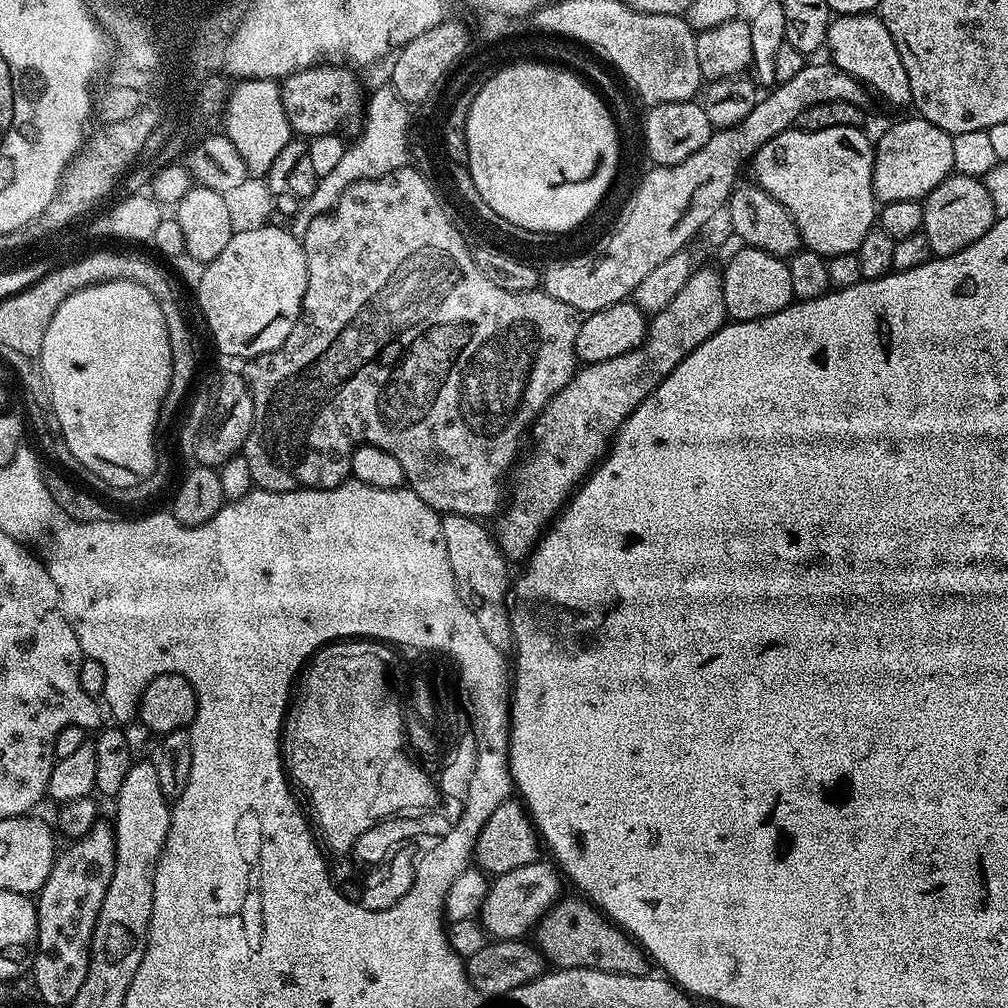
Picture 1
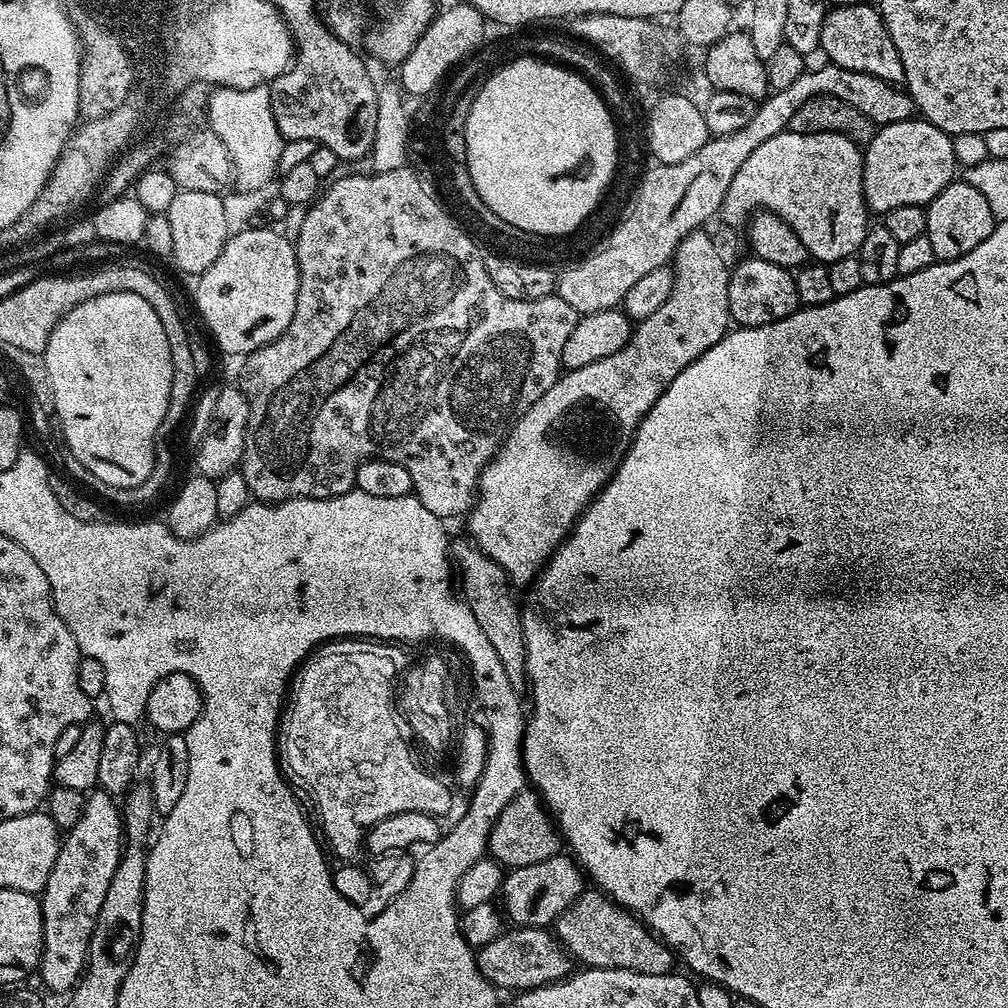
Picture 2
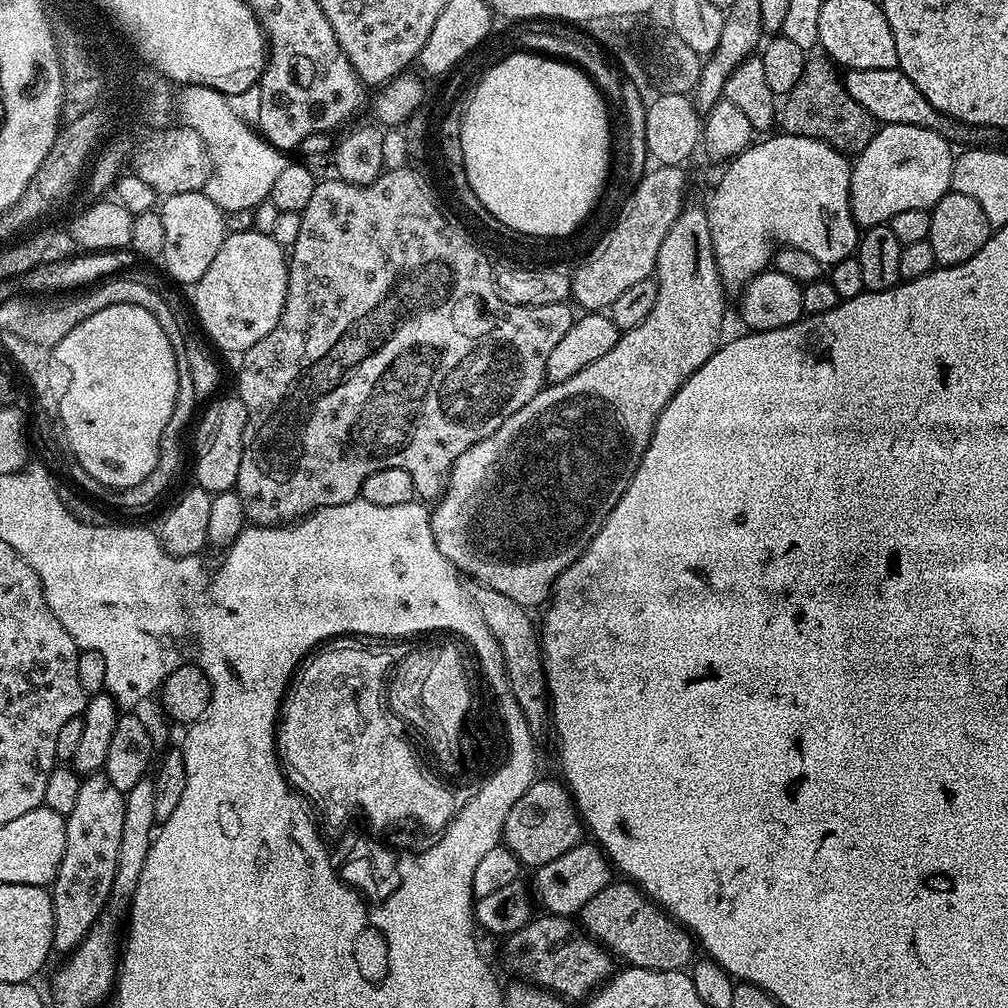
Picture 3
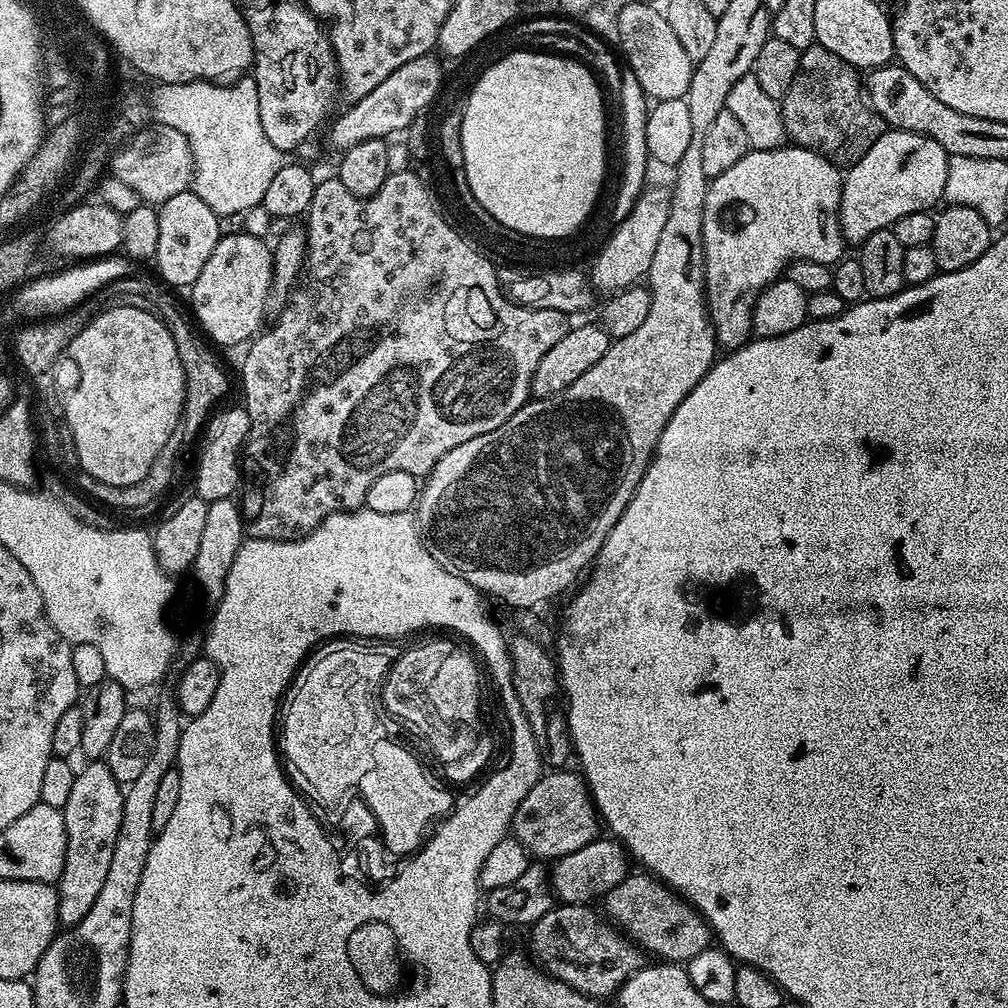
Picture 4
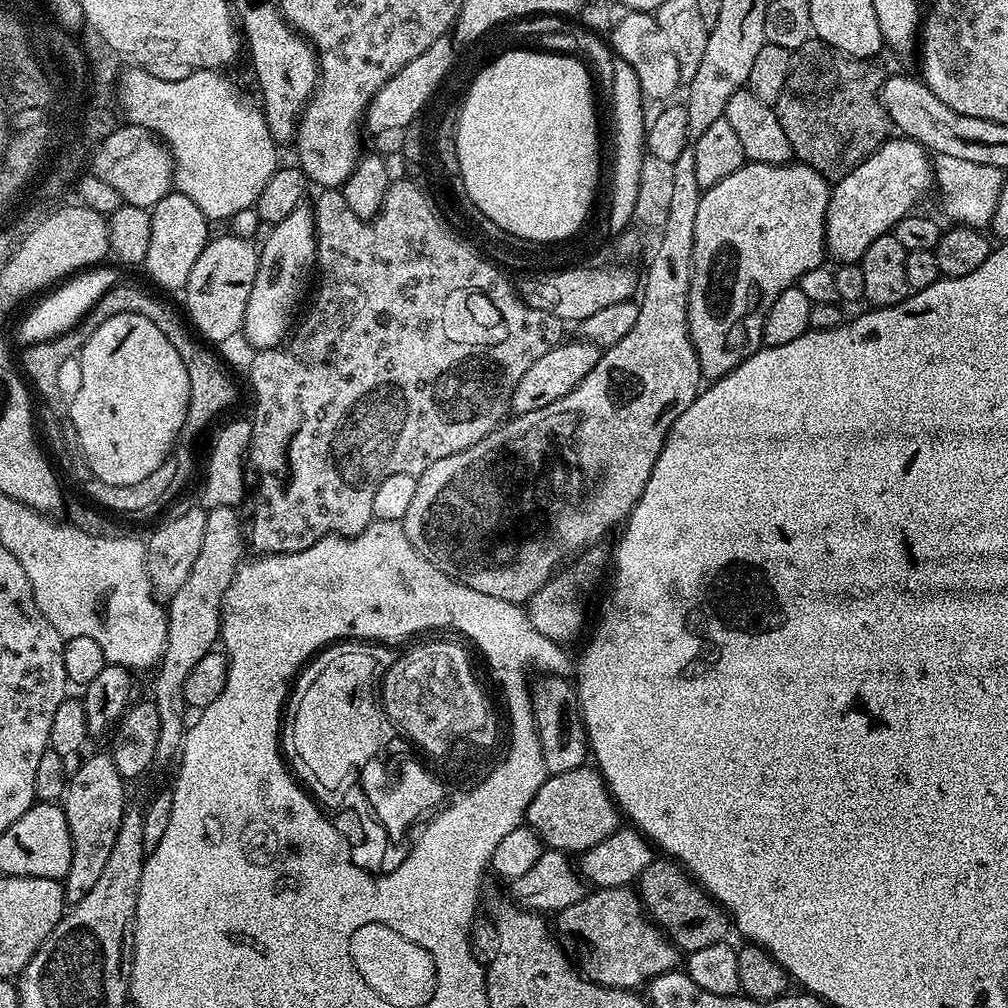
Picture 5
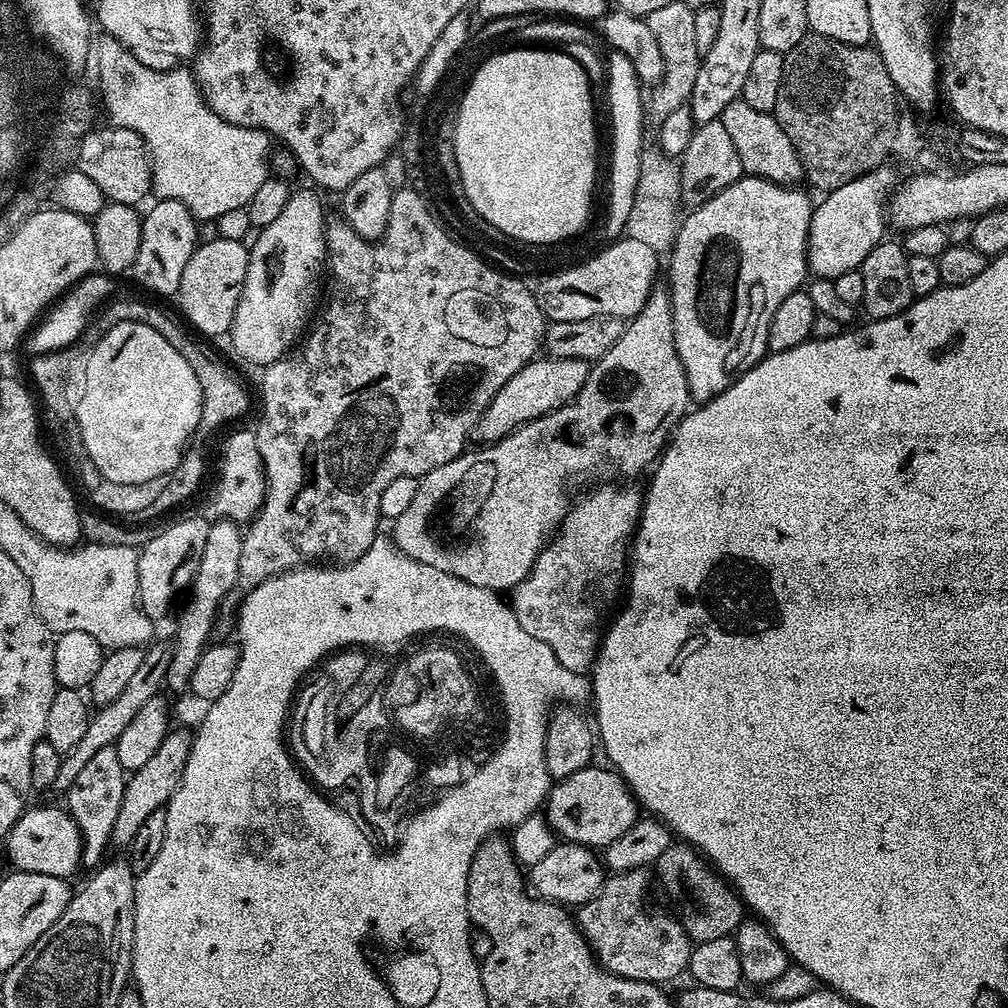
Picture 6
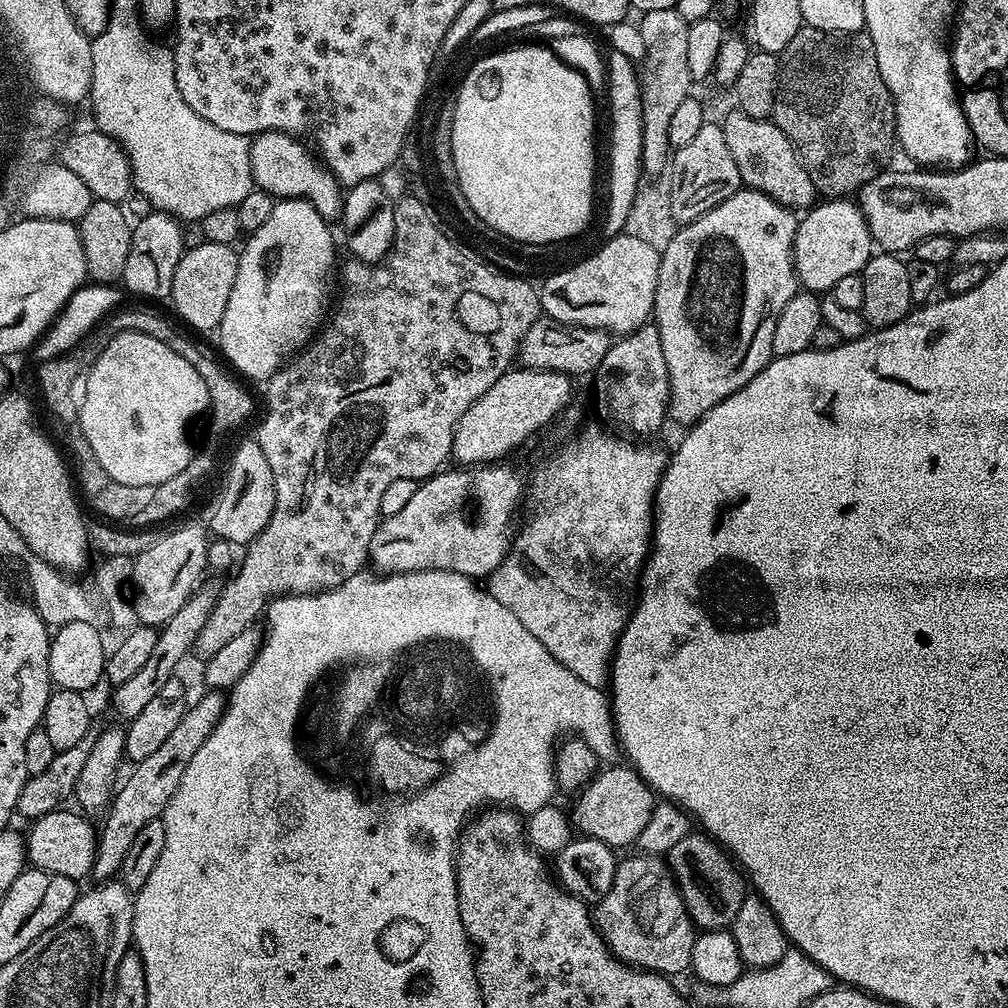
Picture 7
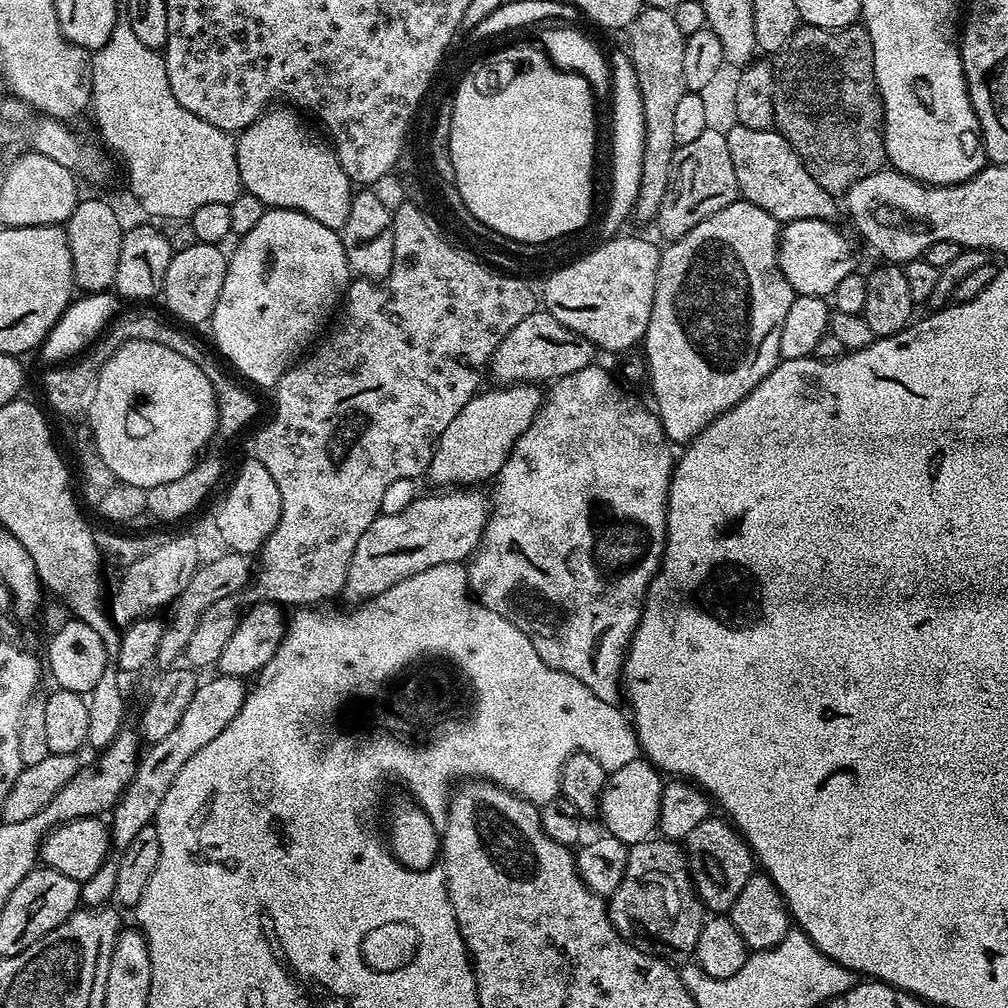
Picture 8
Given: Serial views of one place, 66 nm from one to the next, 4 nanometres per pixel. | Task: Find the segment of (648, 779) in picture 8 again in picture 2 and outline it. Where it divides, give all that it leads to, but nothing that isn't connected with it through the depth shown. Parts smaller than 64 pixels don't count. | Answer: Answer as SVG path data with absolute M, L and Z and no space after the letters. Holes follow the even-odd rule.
M525 790L498 814L488 835L487 855L511 870L522 866L534 866L534 862L546 862L546 858L557 855L562 848L562 837L539 795Z

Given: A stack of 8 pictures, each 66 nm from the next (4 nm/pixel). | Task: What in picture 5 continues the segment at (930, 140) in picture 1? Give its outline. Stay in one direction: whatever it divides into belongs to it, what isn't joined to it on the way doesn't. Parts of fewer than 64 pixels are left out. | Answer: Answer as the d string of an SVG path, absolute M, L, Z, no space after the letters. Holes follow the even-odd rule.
M889 138L874 154L870 154L850 174L831 185L828 198L828 209L824 219L824 247L827 255L840 264L855 264L866 254L866 246L874 238L889 235L899 220L909 215L912 208L928 191L934 188L933 168L930 153L918 142L907 138Z

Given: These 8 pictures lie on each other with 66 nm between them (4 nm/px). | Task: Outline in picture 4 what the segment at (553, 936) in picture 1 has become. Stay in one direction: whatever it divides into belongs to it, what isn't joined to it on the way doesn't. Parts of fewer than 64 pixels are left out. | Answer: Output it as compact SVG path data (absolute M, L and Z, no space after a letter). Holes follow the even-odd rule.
M643 870L633 871L622 882L618 882L618 886L614 886L614 890L610 890L602 897L603 904L603 915L621 932L639 944L649 957L655 958L657 961L684 966L689 960L698 958L698 954L702 954L702 950L713 947L714 937L708 921L684 897L676 895L667 884L663 884L655 876Z

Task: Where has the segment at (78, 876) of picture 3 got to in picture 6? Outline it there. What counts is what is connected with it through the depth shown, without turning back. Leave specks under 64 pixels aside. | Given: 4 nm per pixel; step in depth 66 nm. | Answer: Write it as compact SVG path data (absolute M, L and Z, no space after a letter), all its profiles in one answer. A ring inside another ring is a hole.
M113 746L98 750L85 768L78 773L78 778L66 789L68 804L66 811L74 818L82 838L81 865L85 869L95 870L105 863L104 851L109 851L114 822L118 819L118 809L122 806L122 794L126 773L122 762L118 762L118 750Z

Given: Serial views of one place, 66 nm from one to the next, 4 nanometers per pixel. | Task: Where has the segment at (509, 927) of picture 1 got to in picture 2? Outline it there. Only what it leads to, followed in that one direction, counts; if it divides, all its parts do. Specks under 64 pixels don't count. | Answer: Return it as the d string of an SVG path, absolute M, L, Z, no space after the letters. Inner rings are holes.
M557 854L546 862L534 862L534 866L511 869L505 875L502 912L517 928L548 928L585 891L586 877L580 865L571 855Z

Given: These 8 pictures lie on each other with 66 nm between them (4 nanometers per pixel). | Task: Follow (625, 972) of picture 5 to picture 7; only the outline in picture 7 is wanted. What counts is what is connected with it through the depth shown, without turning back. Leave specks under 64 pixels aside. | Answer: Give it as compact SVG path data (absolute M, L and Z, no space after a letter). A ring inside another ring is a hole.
M635 855L629 860L621 859L617 863L610 890L600 900L595 901L594 923L612 955L617 956L623 964L642 968L646 972L657 972L660 976L676 978L679 972L687 973L691 969L698 929L684 911L684 900L680 897L667 863L659 856Z

